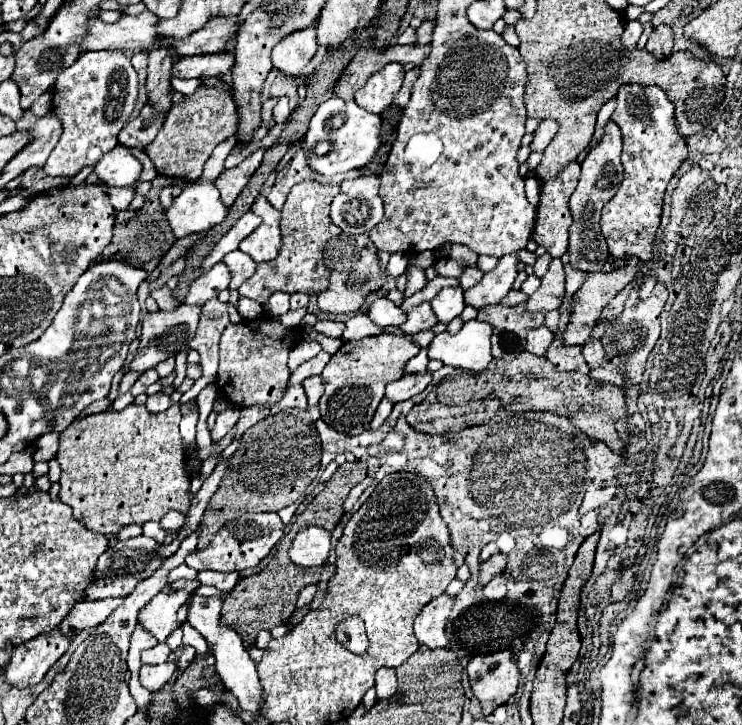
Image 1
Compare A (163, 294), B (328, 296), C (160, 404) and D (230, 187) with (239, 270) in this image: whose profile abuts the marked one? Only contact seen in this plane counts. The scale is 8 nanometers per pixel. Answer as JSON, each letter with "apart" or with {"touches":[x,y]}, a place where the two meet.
{"A":"apart","B":"apart","C":"apart","D":"apart"}

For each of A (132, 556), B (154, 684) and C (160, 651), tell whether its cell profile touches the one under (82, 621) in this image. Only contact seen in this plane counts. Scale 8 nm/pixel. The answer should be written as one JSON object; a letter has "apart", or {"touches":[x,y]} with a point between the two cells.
{"A":{"touches":[103,598]},"B":"apart","C":"apart"}

